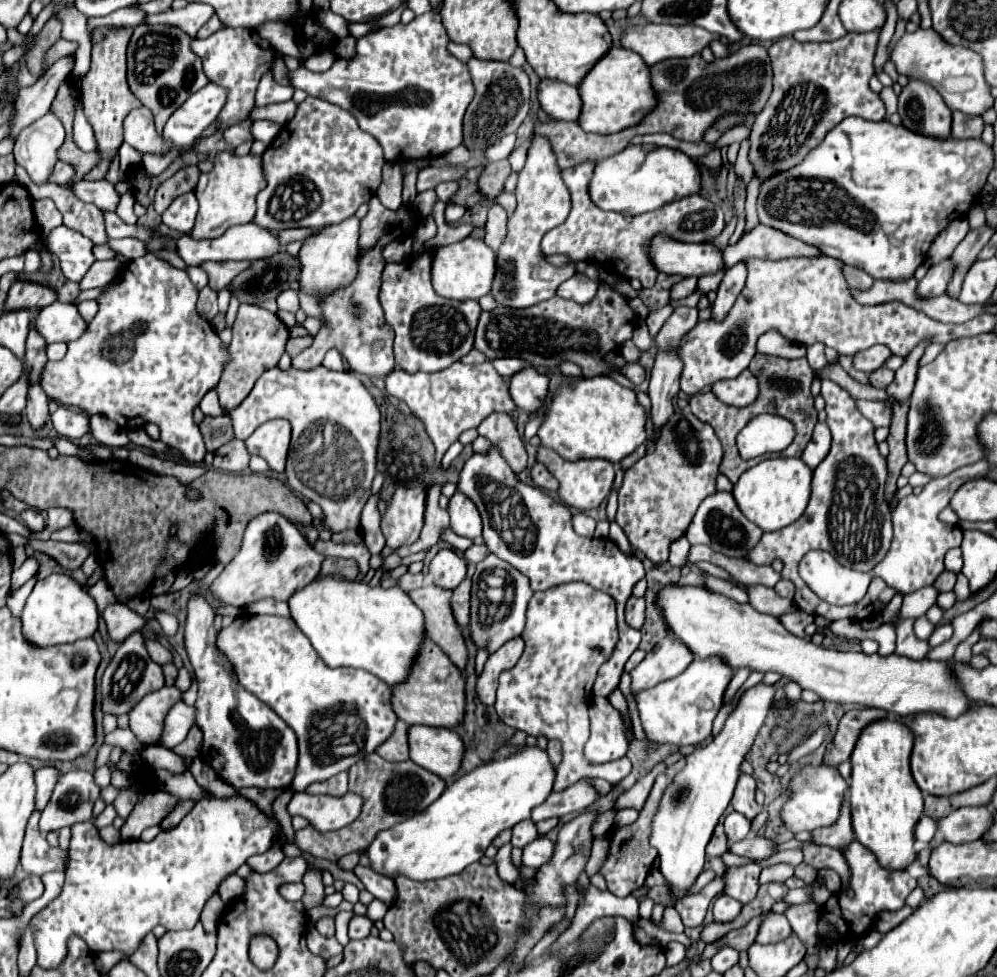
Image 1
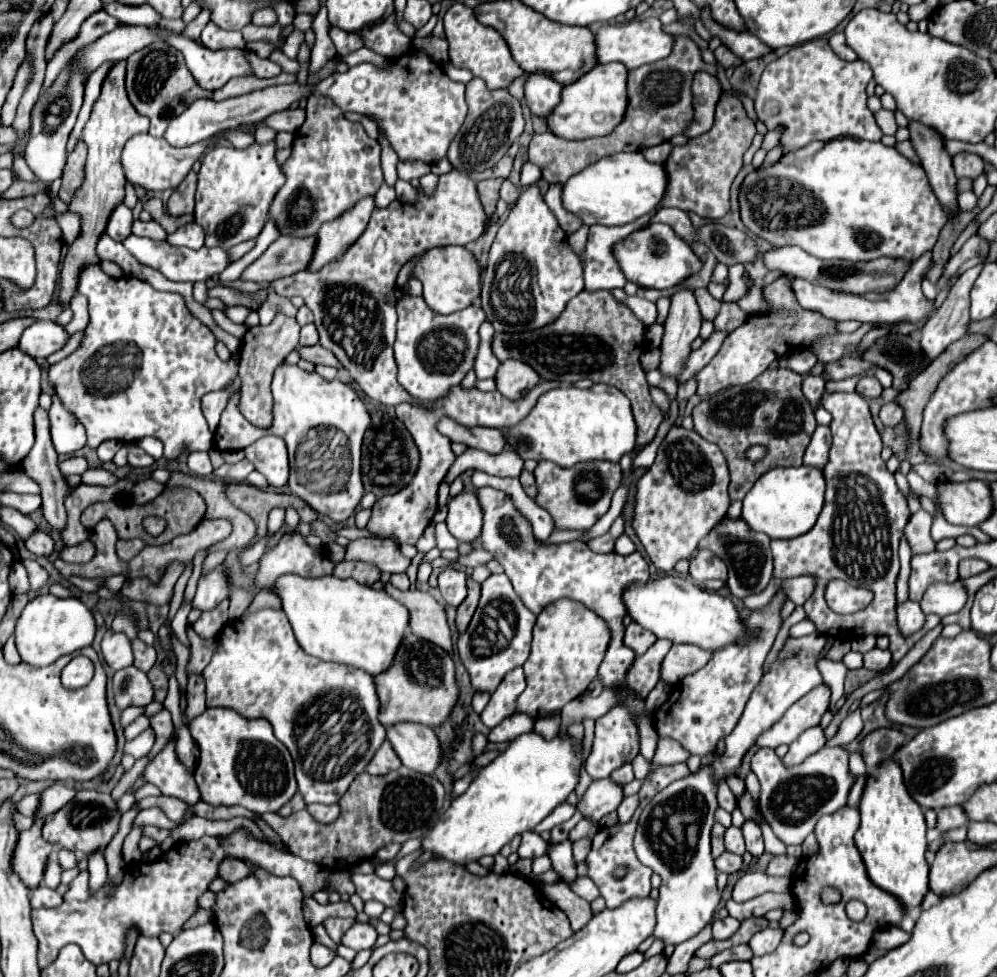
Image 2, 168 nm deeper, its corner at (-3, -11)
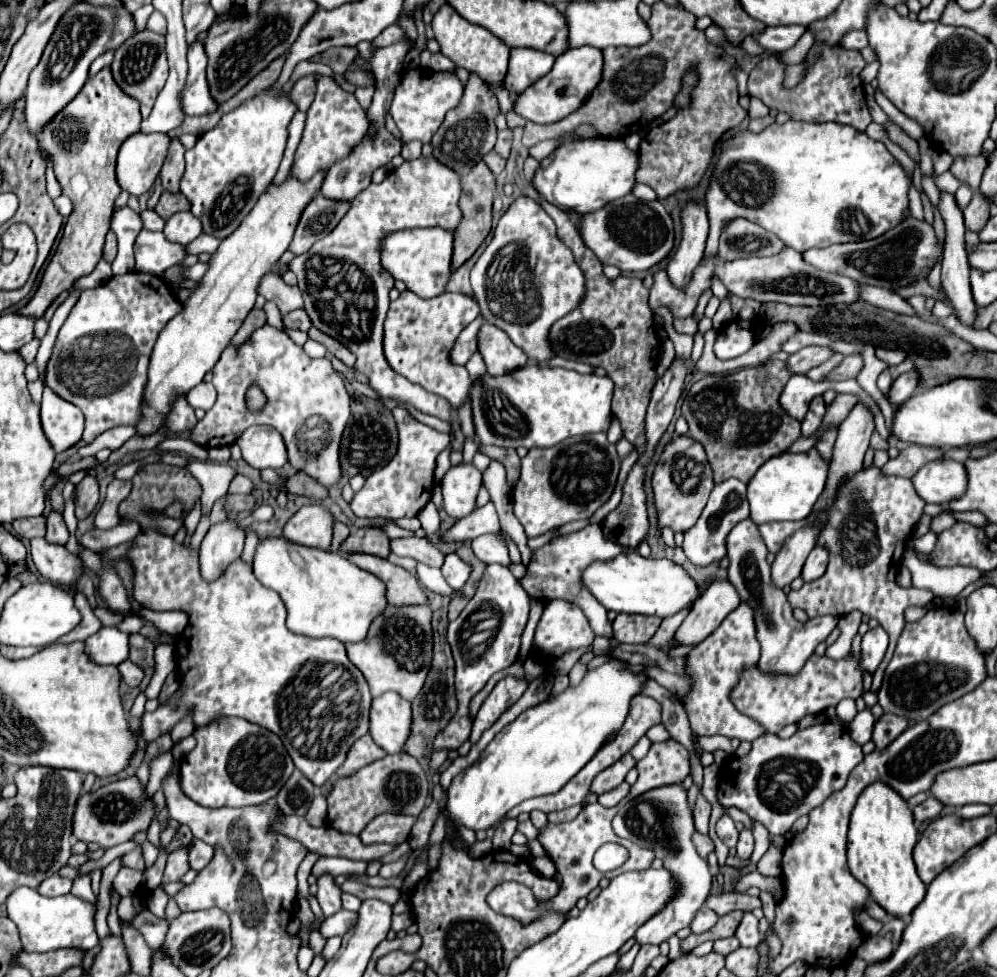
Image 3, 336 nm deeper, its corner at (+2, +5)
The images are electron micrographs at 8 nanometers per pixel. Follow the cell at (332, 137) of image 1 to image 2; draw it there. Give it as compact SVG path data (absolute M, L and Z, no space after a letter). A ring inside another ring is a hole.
M310 96L306 120L294 134L290 158L282 164L286 182L270 204L276 228L290 238L316 236L324 222L340 218L358 200L374 196L384 184L380 152L378 140L370 138L360 122L350 122L332 100Z

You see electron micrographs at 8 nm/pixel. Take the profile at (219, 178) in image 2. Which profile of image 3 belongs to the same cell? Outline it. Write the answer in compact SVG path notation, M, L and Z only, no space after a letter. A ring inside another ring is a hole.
M265 88L225 114L221 122L199 136L197 144L185 152L187 168L179 190L191 202L191 214L203 222L203 232L219 240L227 238L255 206L257 198L271 184L283 158L287 126L297 112L289 92Z

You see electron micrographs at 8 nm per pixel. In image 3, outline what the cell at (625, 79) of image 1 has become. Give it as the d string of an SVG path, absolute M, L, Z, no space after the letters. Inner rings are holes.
M581 46L581 48L569 48L561 56L557 56L553 68L541 76L537 82L533 82L527 90L523 90L515 104L513 110L535 124L551 124L557 120L563 120L569 116L569 112L575 112L583 102L589 92L597 86L597 80L601 78L601 68L603 68L603 54L601 50L593 46Z

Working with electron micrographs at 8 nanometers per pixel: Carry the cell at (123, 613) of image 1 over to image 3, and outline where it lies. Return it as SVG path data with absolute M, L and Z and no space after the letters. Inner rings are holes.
M103 626L97 634L85 640L85 652L95 664L121 664L129 656L129 636L117 628Z

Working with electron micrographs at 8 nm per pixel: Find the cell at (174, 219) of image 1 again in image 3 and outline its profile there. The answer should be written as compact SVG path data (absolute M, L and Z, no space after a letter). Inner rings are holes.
M177 212L165 224L165 236L169 242L189 244L201 234L201 220L197 220L191 212Z

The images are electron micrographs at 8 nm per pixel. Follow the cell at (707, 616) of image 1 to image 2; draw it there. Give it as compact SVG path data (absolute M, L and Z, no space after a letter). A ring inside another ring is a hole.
M666 576L656 582L632 586L624 592L624 604L634 622L656 634L656 638L666 638L674 644L694 644L702 650L718 652L730 644L746 646L758 638L758 632L746 626L728 598L702 590L680 576Z

